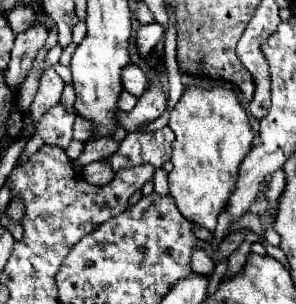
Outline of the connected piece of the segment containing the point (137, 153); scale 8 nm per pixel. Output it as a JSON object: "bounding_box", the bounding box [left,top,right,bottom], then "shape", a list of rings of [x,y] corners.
{"bounding_box":[104,127,174,173],"shape":[[[170,127],[152,132],[133,132],[120,143],[118,151],[104,159],[110,163],[112,171],[118,173],[120,169],[130,169],[136,165],[154,165],[156,169],[170,161],[174,133]]]}

